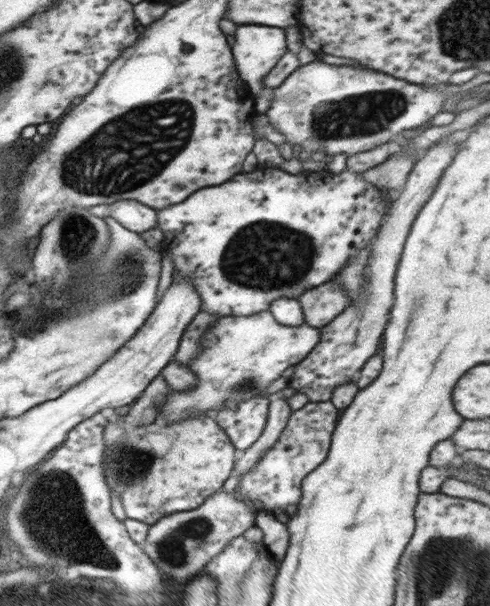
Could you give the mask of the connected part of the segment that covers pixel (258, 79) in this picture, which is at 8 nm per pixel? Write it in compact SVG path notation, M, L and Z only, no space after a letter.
M240 25L235 32L235 42L232 56L236 63L242 85L252 90L254 98L266 90L262 86L263 78L282 59L288 48L286 46L286 31L284 29L264 25Z

